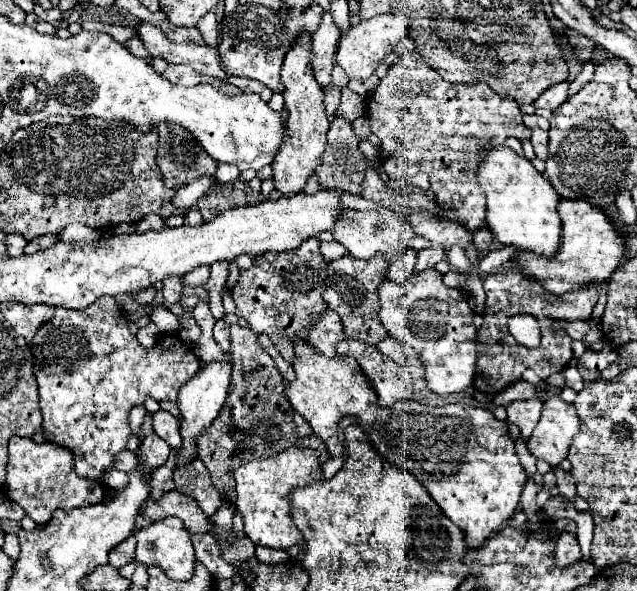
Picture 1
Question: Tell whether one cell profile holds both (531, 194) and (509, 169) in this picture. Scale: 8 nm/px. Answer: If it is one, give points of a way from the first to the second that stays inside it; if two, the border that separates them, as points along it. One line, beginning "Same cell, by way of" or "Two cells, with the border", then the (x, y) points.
Same cell, by way of (525, 179)

